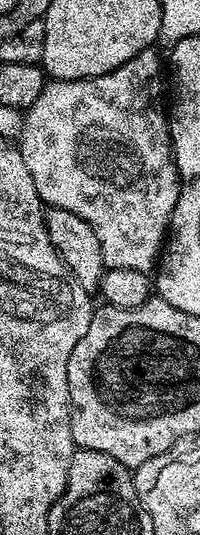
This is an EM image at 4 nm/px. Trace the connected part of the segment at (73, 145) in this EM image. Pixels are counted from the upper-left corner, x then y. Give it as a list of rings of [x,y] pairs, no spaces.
[[[148,50],[129,58],[117,70],[109,74],[101,74],[97,78],[84,80],[51,80],[44,83],[41,96],[33,102],[31,108],[23,112],[23,129],[17,137],[17,147],[21,158],[25,158],[25,167],[33,178],[33,186],[37,186],[37,194],[44,205],[70,210],[77,218],[85,218],[89,226],[93,226],[93,234],[97,234],[97,242],[101,242],[101,254],[107,268],[128,268],[150,273],[165,247],[165,241],[171,227],[171,215],[177,206],[179,197],[179,171],[175,165],[175,157],[171,154],[171,130],[169,116],[165,111],[165,64],[159,61],[155,50]]]

